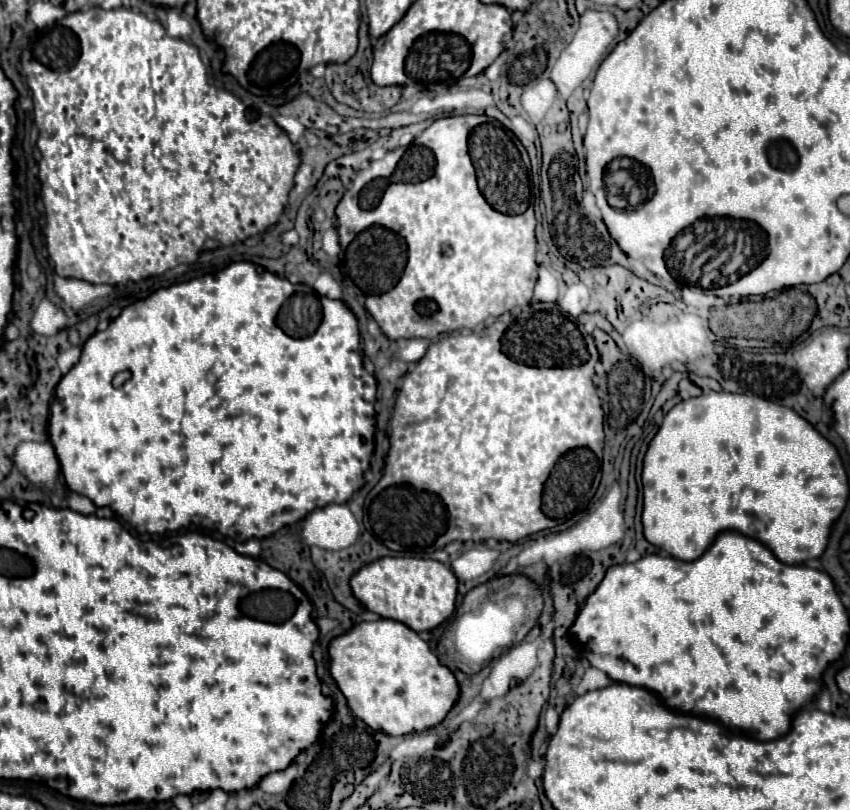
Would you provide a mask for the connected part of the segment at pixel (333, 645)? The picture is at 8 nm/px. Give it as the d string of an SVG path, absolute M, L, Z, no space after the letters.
M396 620L362 622L350 632L330 642L330 674L338 682L342 694L348 698L348 706L356 718L364 720L370 728L386 732L388 736L404 736L410 732L422 732L440 724L460 698L460 686L454 672L440 664L430 644L422 640L414 630Z

